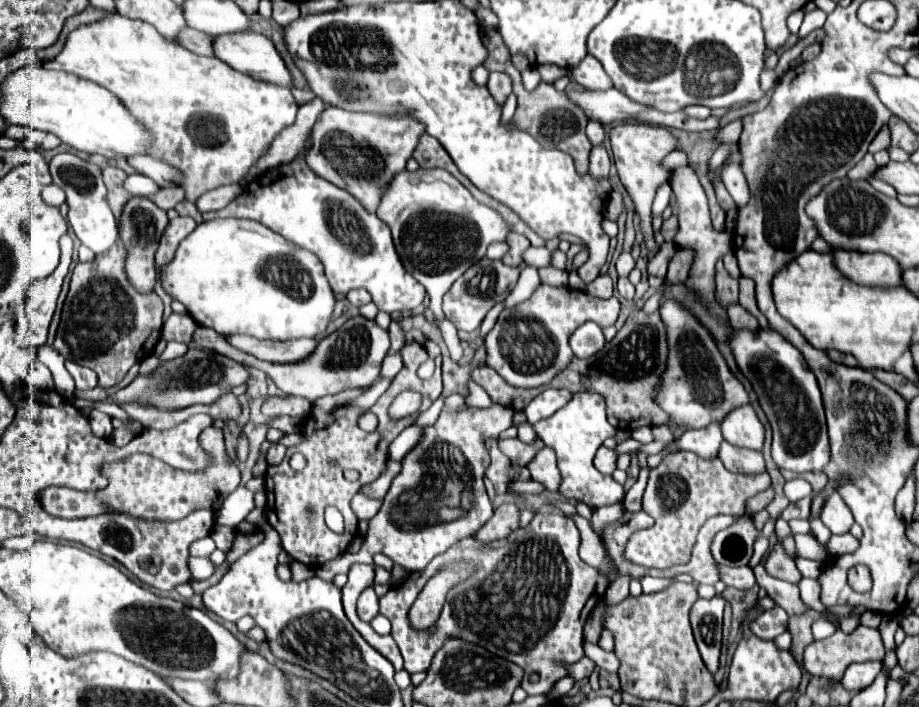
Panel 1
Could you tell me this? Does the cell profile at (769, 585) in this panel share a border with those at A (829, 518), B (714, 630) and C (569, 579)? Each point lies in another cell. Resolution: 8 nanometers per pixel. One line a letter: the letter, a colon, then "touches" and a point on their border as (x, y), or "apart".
A: apart
B: apart
C: apart

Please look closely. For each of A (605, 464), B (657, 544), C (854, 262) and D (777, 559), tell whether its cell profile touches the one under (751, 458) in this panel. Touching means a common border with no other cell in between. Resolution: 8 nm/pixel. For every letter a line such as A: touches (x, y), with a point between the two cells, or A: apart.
A: apart
B: touches (737, 471)
C: apart
D: apart

